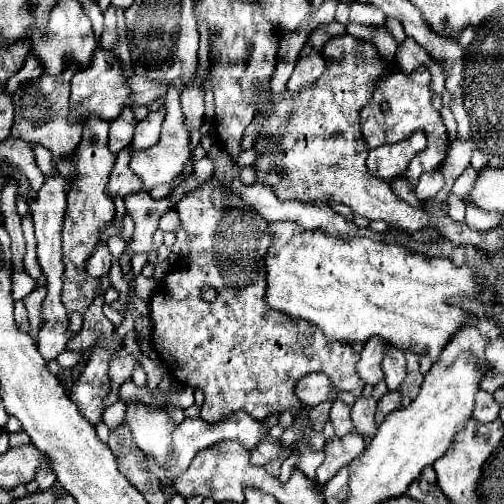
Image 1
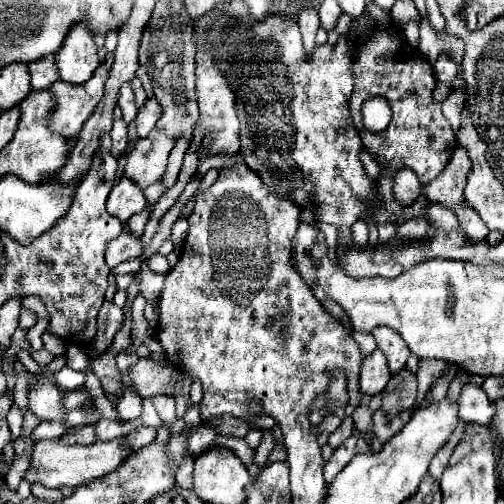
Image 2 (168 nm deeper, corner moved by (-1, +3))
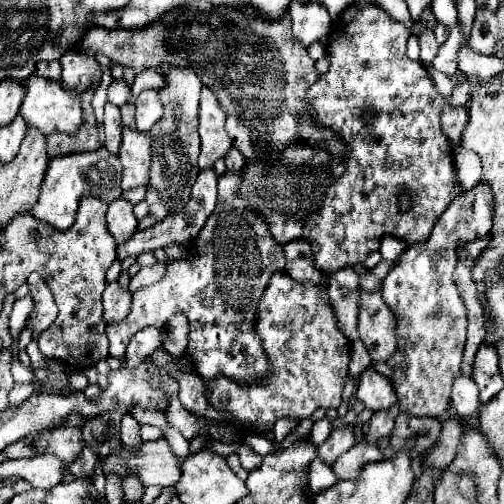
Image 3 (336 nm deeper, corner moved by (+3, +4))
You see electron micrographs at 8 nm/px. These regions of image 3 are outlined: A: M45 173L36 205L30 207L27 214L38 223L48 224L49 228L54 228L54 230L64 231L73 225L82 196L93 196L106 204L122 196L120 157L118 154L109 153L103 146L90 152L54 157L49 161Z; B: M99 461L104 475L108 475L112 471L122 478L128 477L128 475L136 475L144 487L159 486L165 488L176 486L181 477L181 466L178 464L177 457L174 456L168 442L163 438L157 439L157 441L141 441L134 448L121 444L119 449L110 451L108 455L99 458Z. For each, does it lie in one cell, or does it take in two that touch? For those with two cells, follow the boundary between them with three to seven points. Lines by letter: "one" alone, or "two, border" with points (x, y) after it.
A: one
B: one

